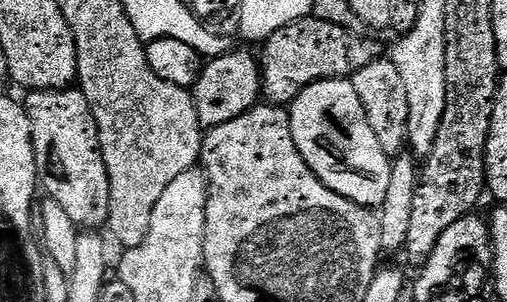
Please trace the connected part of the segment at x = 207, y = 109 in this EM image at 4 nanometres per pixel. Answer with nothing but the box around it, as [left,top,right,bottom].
[191,51,263,131]

